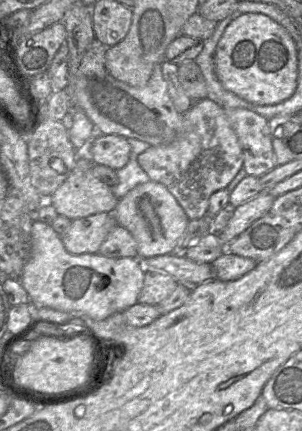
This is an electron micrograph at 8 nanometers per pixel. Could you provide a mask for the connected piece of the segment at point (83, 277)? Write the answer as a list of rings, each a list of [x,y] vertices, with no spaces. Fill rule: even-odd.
[[[35,220],[31,228],[30,257],[23,268],[20,283],[34,306],[49,307],[70,313],[82,313],[99,321],[116,312],[123,312],[138,303],[145,277],[143,260],[139,256],[110,258],[98,253],[73,255],[65,249],[61,236],[54,231],[51,225]]]

